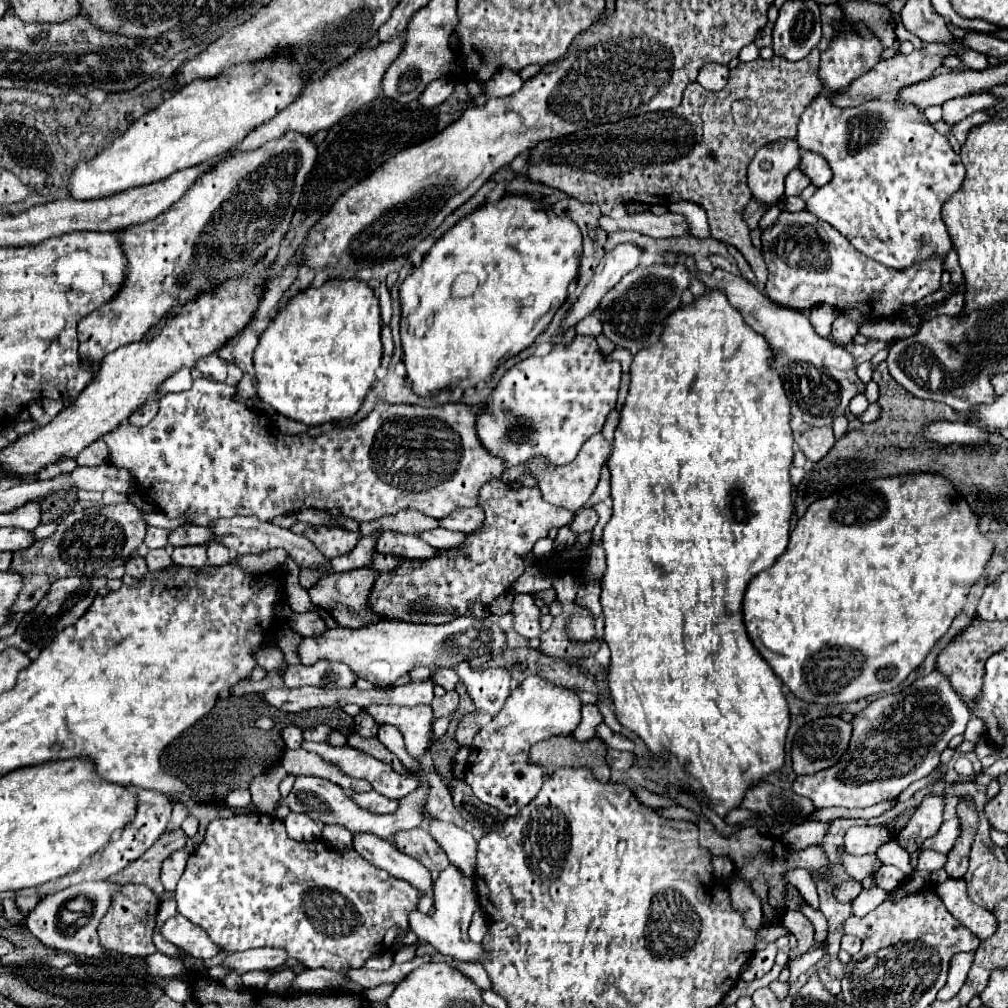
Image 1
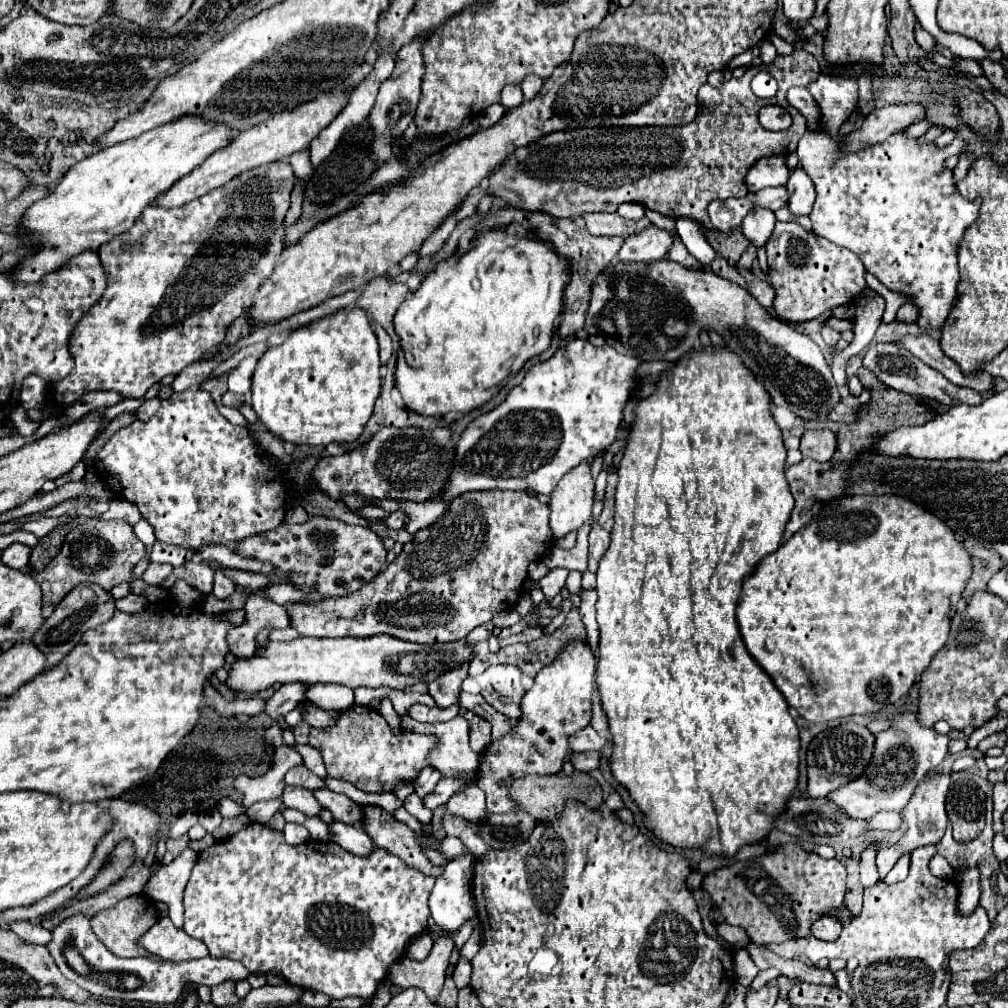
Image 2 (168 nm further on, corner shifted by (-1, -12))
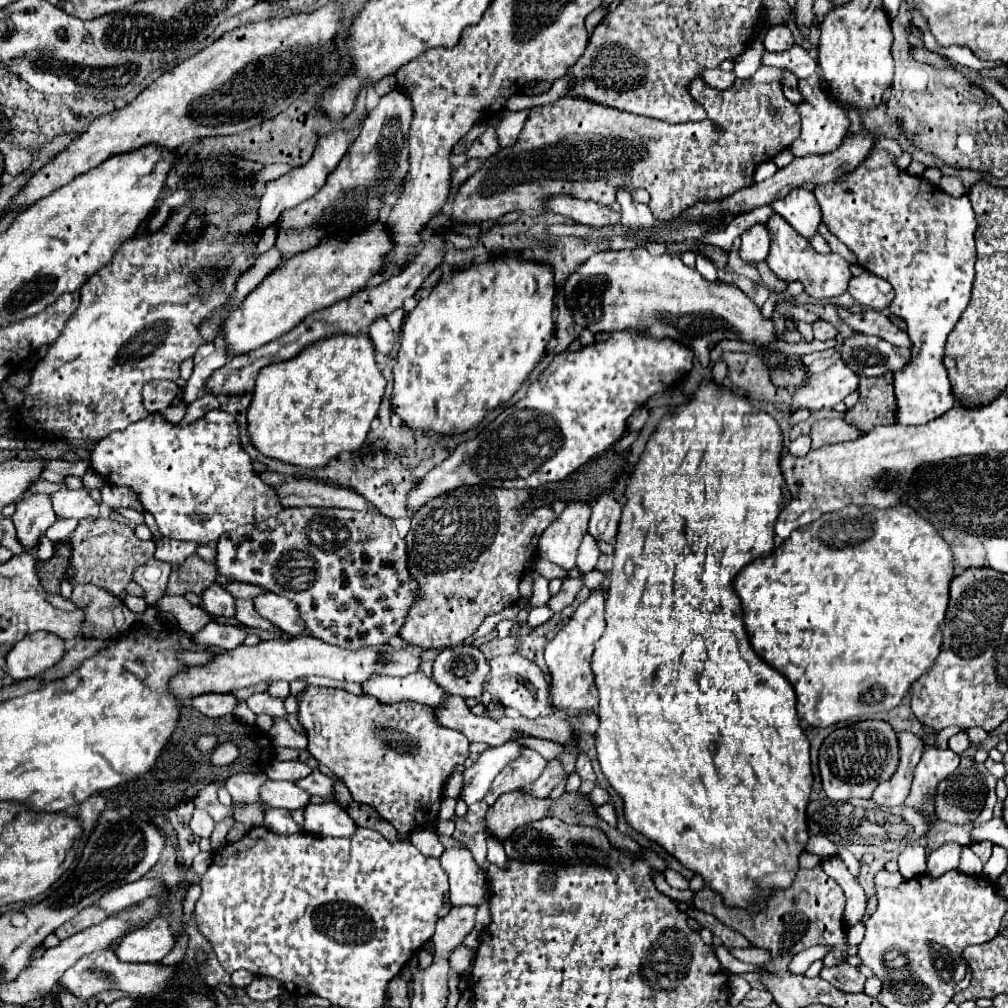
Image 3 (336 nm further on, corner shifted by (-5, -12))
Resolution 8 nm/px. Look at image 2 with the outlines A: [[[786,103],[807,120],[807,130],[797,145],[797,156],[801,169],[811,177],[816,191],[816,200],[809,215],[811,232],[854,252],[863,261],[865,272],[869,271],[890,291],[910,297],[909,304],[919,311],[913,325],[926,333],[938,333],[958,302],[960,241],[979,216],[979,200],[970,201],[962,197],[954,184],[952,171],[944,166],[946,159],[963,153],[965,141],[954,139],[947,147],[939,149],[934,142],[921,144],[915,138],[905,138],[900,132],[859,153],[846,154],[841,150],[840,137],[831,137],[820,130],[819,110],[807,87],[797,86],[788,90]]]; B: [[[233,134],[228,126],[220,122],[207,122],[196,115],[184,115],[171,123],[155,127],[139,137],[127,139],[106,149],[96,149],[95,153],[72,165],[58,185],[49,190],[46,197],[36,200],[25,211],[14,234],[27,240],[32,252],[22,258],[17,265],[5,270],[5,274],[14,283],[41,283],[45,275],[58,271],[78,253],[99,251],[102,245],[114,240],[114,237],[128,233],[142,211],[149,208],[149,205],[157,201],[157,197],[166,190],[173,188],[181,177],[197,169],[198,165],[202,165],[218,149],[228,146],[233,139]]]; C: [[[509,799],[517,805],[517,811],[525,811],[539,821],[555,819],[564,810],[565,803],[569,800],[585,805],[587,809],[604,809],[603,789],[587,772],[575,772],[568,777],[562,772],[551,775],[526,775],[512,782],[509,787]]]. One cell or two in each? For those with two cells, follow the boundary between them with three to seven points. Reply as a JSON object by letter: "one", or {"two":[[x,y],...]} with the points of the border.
{"A":"one","B":"one","C":"one"}

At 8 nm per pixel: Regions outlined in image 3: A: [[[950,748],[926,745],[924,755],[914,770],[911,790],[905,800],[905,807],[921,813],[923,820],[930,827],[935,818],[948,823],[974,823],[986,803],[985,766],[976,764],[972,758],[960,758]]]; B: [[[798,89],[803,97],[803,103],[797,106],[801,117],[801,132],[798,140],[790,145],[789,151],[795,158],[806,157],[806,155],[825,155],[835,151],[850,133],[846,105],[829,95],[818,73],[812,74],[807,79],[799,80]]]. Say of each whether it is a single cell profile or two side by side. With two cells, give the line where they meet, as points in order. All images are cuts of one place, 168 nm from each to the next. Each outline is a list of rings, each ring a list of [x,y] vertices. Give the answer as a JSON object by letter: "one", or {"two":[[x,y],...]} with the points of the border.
{"A":{"two":[[961,758],[957,767],[937,786],[934,800],[935,817]]},"B":"one"}

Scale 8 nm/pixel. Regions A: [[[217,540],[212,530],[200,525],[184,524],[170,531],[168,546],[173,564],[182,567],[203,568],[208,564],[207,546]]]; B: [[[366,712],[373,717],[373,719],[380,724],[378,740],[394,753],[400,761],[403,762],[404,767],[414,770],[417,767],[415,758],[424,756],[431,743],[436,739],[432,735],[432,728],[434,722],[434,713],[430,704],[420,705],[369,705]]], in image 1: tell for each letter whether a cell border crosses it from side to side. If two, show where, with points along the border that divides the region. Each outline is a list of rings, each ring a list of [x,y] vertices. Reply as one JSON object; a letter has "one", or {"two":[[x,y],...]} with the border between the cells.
{"A":{"two":[[205,545],[179,545],[171,549]]},"B":{"two":[[380,724],[389,723],[394,725],[403,737],[405,749],[414,758]]}}

